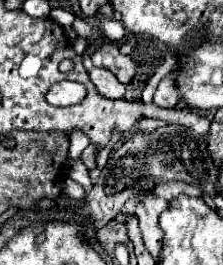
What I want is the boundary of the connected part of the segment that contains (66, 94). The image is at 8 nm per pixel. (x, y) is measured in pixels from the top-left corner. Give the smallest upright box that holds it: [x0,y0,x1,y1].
[46,80,87,106]

